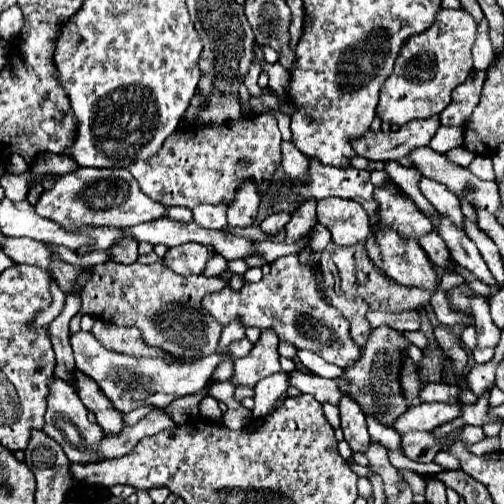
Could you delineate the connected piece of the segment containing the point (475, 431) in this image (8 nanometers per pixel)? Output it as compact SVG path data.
M464 425L464 427L462 427L462 435L460 435L458 439L466 441L466 443L478 443L478 441L486 439L486 435L484 435L482 427L472 427L472 425Z

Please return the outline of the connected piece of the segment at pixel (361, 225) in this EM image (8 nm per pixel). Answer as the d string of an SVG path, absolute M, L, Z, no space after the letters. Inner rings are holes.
M328 197L318 201L318 223L332 233L338 245L362 243L368 237L368 215L356 201Z

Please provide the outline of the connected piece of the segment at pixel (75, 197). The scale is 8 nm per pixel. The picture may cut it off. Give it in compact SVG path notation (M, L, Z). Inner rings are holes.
M78 167L72 173L60 175L52 189L42 191L34 209L40 217L68 227L68 231L78 231L80 227L134 227L164 215L164 207L140 191L128 169L96 167Z

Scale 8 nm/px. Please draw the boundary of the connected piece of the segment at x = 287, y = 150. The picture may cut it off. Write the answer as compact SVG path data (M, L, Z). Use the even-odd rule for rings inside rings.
M282 141L282 167L290 179L306 181L308 157L302 155L290 141Z

